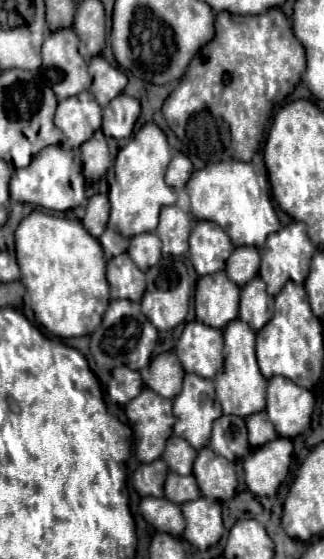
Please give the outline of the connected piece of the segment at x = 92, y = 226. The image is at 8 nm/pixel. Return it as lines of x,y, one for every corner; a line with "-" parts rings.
93,195
89,199
87,213
83,217
85,229
93,237
99,237
105,231
107,221
109,221
109,199
107,199
107,195

